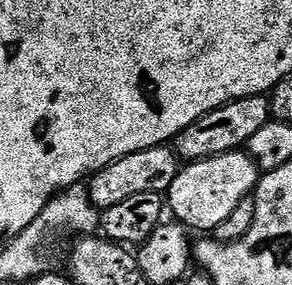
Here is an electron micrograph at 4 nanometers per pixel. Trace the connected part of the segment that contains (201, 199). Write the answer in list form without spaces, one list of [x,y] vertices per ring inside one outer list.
[[[243,150],[188,163],[180,167],[177,178],[173,178],[173,186],[165,193],[170,215],[172,212],[175,215],[172,217],[188,230],[196,228],[199,232],[214,233],[221,222],[258,189],[260,175],[253,157]]]

